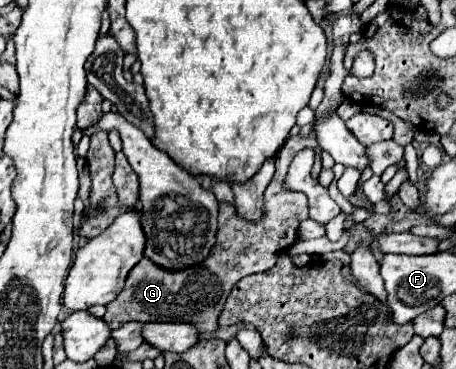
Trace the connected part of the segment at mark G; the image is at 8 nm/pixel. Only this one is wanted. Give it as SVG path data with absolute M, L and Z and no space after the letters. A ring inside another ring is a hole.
M314 134L310 136L294 136L284 142L284 146L276 152L276 174L264 192L264 216L260 220L248 222L244 216L238 216L236 208L228 202L220 202L220 216L218 216L218 242L212 246L204 264L182 268L182 270L166 270L154 264L150 258L142 258L136 264L122 288L122 292L106 306L104 320L110 324L112 330L120 328L124 322L132 320L160 320L160 322L194 322L198 332L214 332L218 328L218 316L230 294L232 286L256 272L270 270L276 262L274 254L290 248L296 242L296 230L302 220L308 218L308 198L302 192L292 192L284 186L284 178L288 166L296 152L302 148L312 148L316 152L311 176L318 178L321 170L321 152ZM136 316L166 316L166 318L136 318Z

